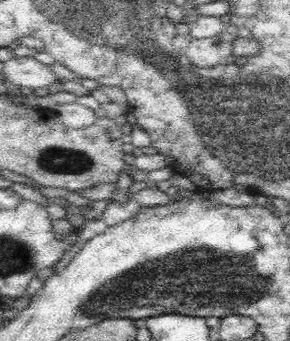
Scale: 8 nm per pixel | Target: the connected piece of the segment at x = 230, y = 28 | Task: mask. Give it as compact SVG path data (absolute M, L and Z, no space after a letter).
M228 22L224 23L222 30L212 38L191 39L185 55L198 68L233 65L233 48L238 38L238 29Z

